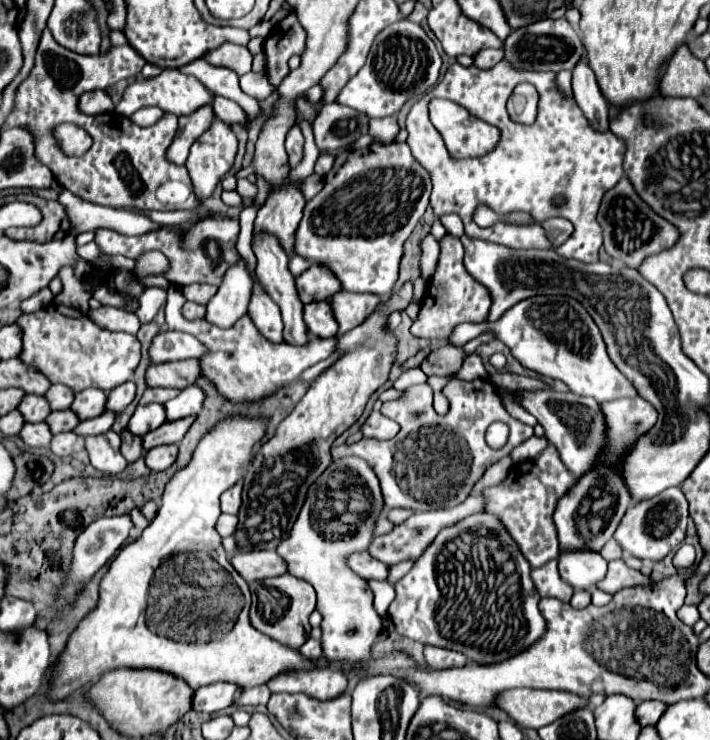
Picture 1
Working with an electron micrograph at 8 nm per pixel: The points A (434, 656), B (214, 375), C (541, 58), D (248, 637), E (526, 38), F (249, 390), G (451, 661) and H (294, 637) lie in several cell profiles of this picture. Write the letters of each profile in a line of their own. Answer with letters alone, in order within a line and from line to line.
A G
B F
C E
D
H

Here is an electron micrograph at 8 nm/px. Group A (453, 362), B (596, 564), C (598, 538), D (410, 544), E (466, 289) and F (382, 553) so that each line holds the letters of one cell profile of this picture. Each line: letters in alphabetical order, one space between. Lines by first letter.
A
B
C
D F
E

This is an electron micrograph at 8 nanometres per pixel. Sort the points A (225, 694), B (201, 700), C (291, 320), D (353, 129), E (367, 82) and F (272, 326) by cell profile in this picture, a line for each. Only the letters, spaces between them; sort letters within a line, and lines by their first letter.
A B
C
D
E
F

